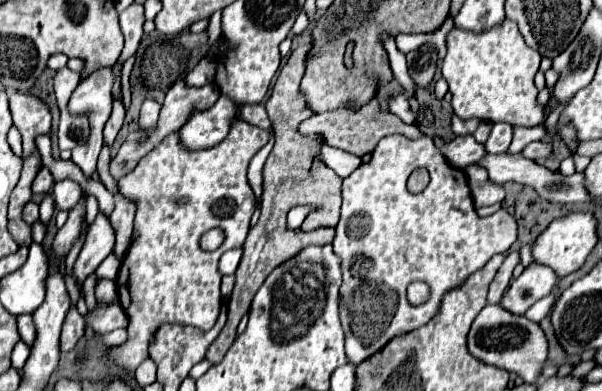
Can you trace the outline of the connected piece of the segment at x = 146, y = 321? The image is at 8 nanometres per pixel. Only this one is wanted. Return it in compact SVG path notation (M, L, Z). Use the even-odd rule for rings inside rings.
M235 117L231 133L211 149L183 149L179 133L171 133L133 171L119 179L119 193L137 205L135 231L139 239L131 243L117 275L117 291L129 317L129 341L111 351L111 359L117 365L135 371L147 359L149 339L163 323L193 325L201 331L209 331L215 325L221 309L219 257L229 249L241 247L247 237L249 221L255 213L247 165L269 139L271 133L267 129L249 125L241 117ZM179 197L187 197L189 203L179 205ZM215 227L225 231L223 245L213 253L201 251L199 237ZM125 287L131 297L129 307L125 305Z

